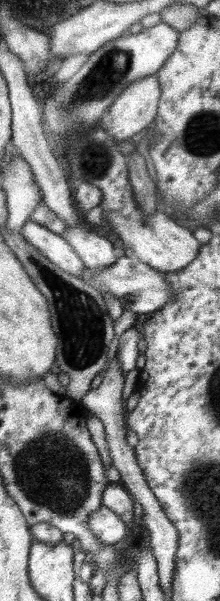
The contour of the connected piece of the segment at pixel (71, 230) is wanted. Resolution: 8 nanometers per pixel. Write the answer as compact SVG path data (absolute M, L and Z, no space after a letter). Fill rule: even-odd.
M67 227L62 237L74 248L88 269L104 269L116 263L114 245L106 238L98 236L94 231L86 231L80 227Z

